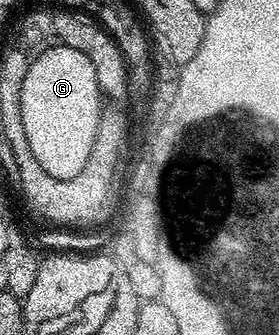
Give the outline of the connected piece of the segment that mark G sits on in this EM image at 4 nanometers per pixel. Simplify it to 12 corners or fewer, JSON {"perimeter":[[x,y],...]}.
{"perimeter":[[52,47],[20,90],[34,159],[70,181],[99,130],[95,66]]}

